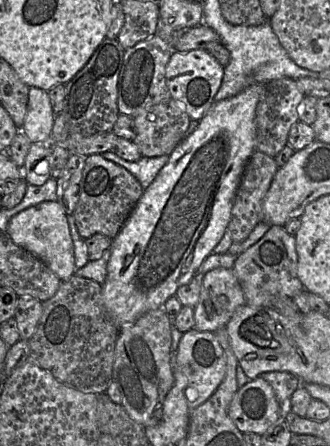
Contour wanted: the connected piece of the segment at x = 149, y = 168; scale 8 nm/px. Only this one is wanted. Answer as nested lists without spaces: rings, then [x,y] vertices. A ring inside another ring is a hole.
[[[107,151],[102,153],[102,156],[122,166],[128,170],[141,184],[145,190],[154,181],[161,168],[167,164],[169,155],[162,155],[158,157],[143,157],[135,162],[130,162],[122,159],[114,151]]]

